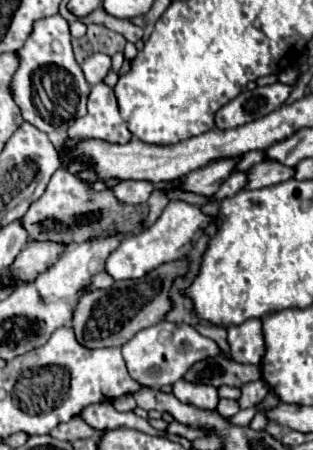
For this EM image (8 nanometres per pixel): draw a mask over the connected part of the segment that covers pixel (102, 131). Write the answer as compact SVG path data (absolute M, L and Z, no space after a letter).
M104 81L92 87L88 97L88 113L68 129L66 137L96 137L102 141L112 141L114 145L126 145L134 139L128 125L124 125L124 117L120 117L112 89L114 87Z

